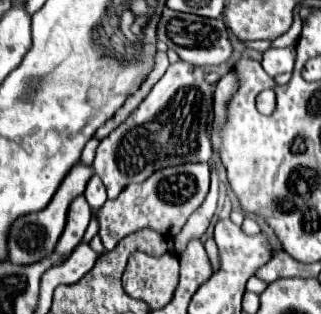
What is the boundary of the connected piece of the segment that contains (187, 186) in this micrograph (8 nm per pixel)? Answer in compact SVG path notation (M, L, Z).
M183 163L159 169L153 175L149 175L143 183L125 187L119 197L107 199L107 203L95 213L95 219L99 223L99 237L109 251L123 237L145 227L161 233L165 239L173 239L183 229L189 215L201 207L201 203L207 197L207 191L209 191L207 163Z

